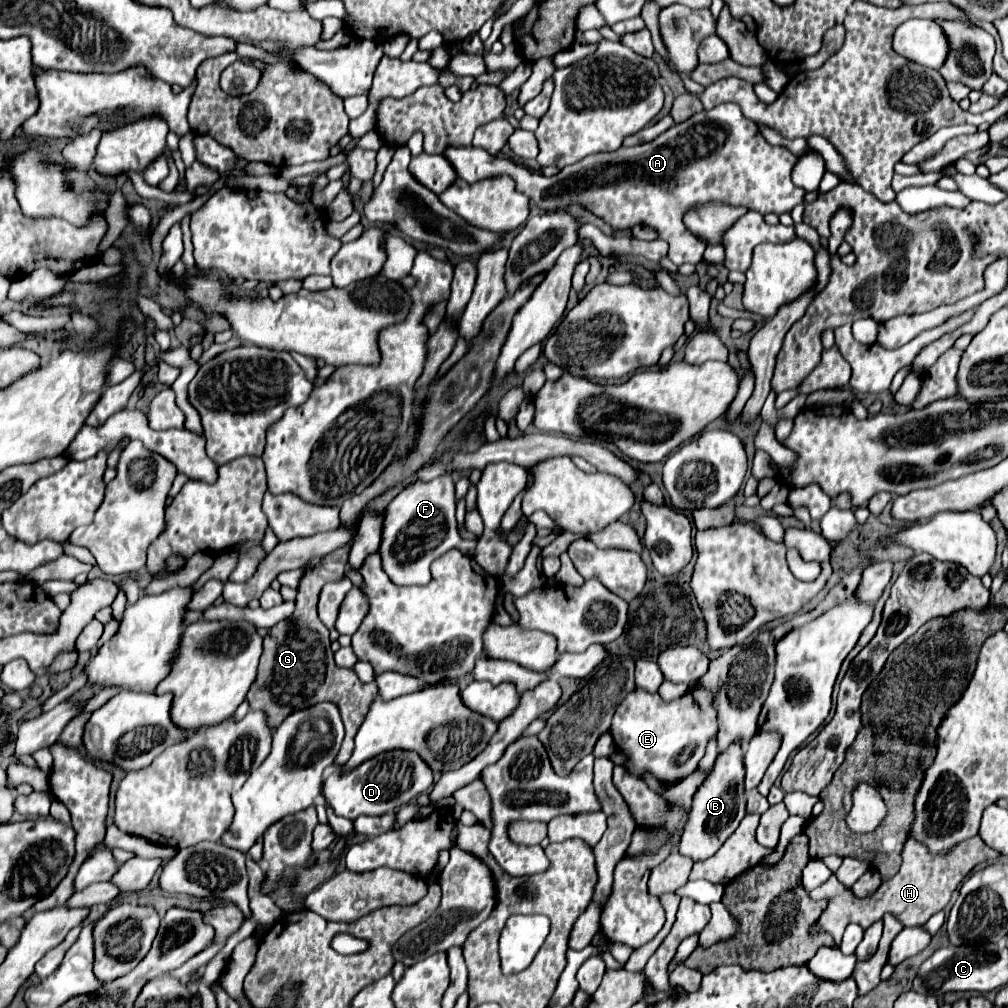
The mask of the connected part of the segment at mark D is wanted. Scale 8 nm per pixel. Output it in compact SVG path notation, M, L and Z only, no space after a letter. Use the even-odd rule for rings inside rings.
M389 750L365 760L353 770L337 770L323 782L323 796L337 816L355 820L357 816L383 816L409 804L415 796L431 790L433 772L417 752Z

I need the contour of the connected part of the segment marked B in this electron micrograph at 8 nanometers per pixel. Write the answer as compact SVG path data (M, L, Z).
M735 742L727 750L717 754L713 772L697 788L693 796L691 814L689 814L685 832L681 836L679 852L685 856L691 856L695 862L713 856L723 846L723 842L737 830L739 822L747 814L745 806L747 802L743 794L743 748L739 742Z

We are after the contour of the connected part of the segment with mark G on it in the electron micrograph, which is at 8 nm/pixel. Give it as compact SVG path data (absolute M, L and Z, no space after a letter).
M351 542L325 556L325 562L317 568L307 572L301 578L301 584L297 588L297 608L291 620L283 620L275 624L269 634L265 636L263 642L263 656L259 662L259 674L255 684L251 686L247 694L247 702L251 704L253 710L261 710L267 716L269 728L277 728L291 712L309 708L317 702L333 702L339 708L339 714L345 724L345 740L341 744L339 756L335 758L335 766L345 766L347 760L351 758L353 752L353 738L365 720L365 714L369 712L369 706L377 698L377 684L363 684L355 670L339 668L333 662L333 652L331 652L331 642L329 642L329 630L319 624L317 618L317 598L319 590L327 582L337 582L345 576L345 566L347 566L347 550Z

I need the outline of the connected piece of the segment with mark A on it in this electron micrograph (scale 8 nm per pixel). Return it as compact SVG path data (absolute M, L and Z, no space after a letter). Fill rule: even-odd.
M719 104L713 110L703 110L683 124L671 126L653 142L587 156L551 178L529 172L511 160L491 156L475 146L449 148L443 156L455 168L457 176L469 184L509 174L517 190L527 194L541 210L563 210L577 202L613 228L633 228L635 224L653 226L659 238L669 242L667 256L675 266L687 262L697 264L705 250L705 242L697 240L683 226L683 214L695 204L721 200L765 216L769 212L791 212L793 206L803 204L805 196L805 190L791 182L795 154L787 148L771 146L755 122L741 114L737 104Z

